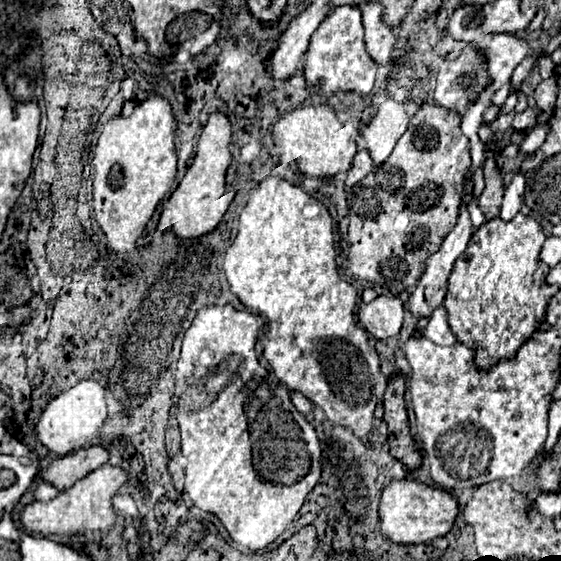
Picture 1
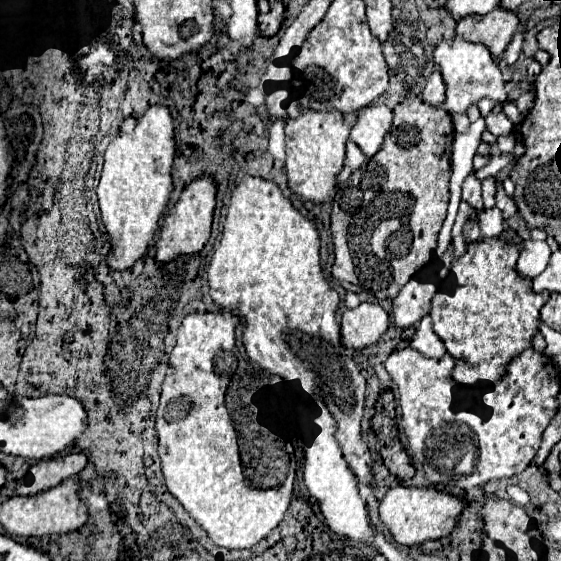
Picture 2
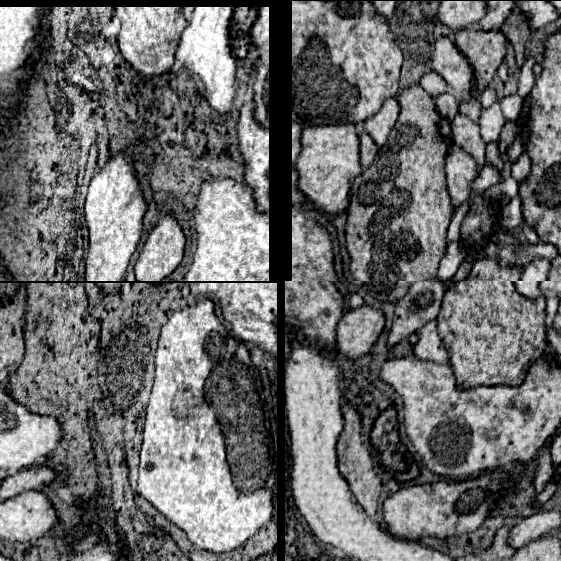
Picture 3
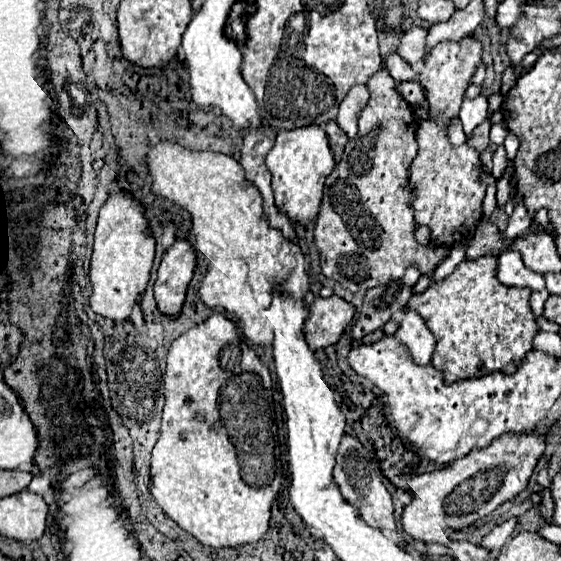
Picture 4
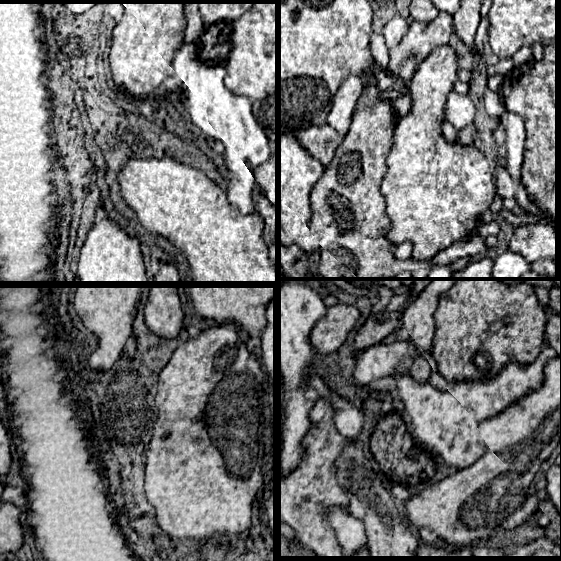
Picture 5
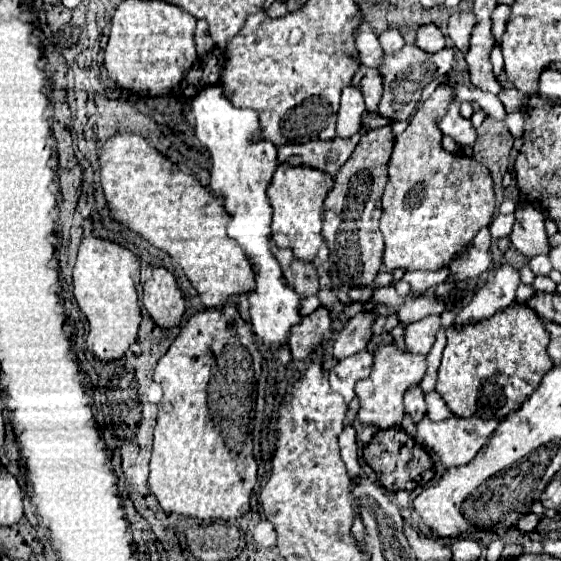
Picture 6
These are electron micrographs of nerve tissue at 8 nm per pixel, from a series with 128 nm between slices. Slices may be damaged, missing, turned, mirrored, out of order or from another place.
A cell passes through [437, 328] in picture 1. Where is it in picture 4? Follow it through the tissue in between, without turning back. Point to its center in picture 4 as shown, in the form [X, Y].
[414, 332]

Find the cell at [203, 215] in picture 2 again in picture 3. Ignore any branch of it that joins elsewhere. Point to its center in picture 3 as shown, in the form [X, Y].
[165, 250]

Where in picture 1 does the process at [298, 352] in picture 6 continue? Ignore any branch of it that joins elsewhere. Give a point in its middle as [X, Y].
[382, 318]

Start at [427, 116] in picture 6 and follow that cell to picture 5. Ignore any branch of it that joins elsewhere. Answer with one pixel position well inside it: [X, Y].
[436, 191]

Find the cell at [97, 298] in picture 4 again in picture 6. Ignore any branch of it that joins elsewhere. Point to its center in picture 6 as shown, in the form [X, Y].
[106, 277]

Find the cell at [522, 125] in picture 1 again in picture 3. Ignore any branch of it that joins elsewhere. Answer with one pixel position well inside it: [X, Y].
[490, 123]

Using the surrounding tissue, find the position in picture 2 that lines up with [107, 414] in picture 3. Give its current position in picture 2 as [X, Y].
[111, 407]

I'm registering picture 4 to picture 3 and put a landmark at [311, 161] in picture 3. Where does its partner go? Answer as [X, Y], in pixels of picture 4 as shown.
[288, 153]

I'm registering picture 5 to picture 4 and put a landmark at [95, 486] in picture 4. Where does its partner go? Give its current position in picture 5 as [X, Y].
[83, 498]

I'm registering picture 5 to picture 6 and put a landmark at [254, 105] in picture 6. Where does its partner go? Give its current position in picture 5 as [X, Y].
[243, 101]

